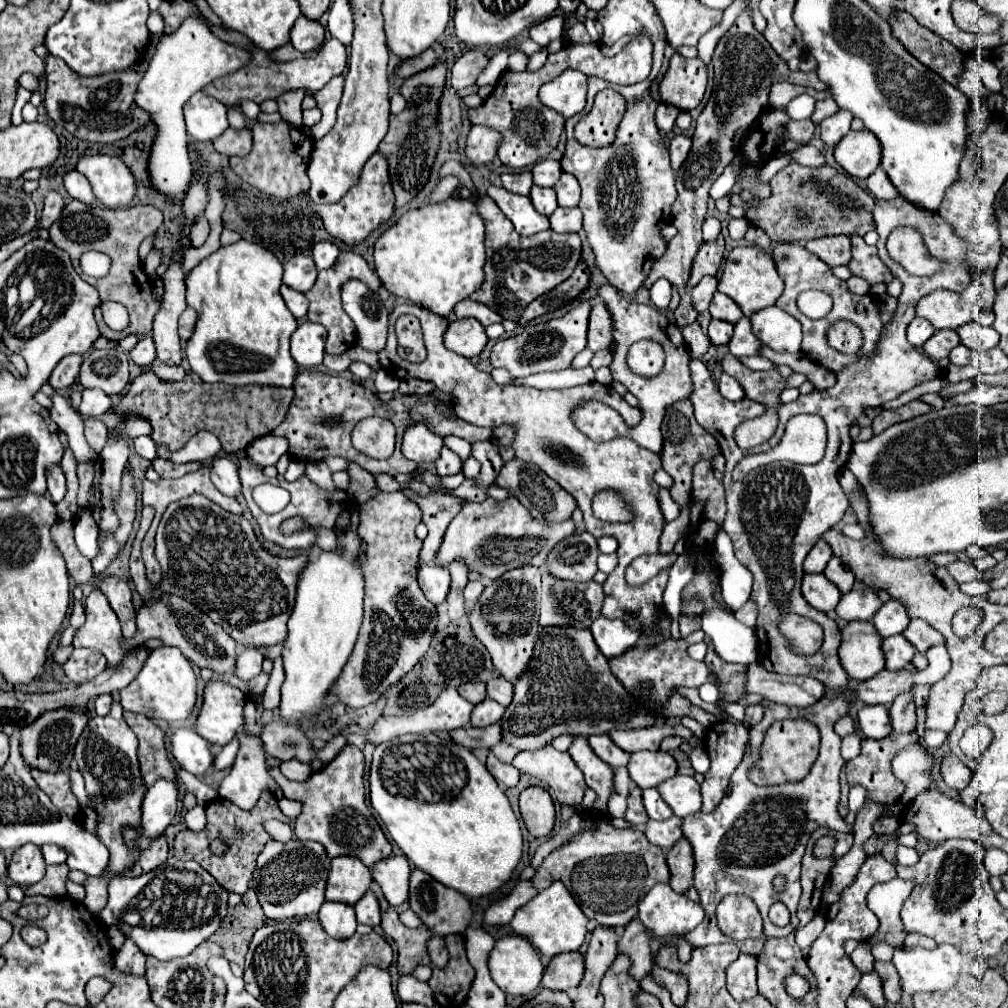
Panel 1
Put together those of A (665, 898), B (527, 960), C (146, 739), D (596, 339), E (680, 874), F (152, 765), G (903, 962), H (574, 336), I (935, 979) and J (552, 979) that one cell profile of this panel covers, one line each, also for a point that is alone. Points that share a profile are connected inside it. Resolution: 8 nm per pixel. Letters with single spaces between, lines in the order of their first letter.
A
B
C F
D
E
G I
H
J

